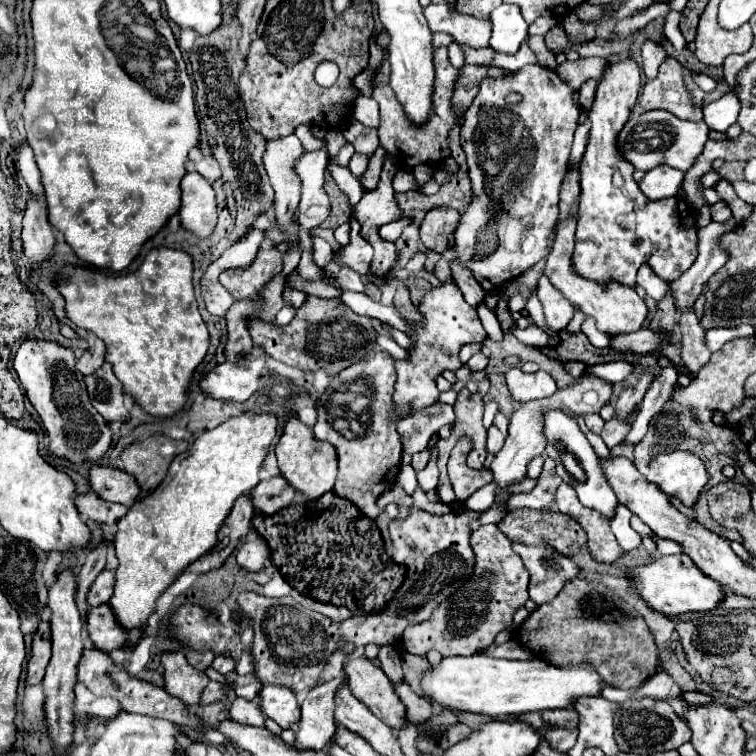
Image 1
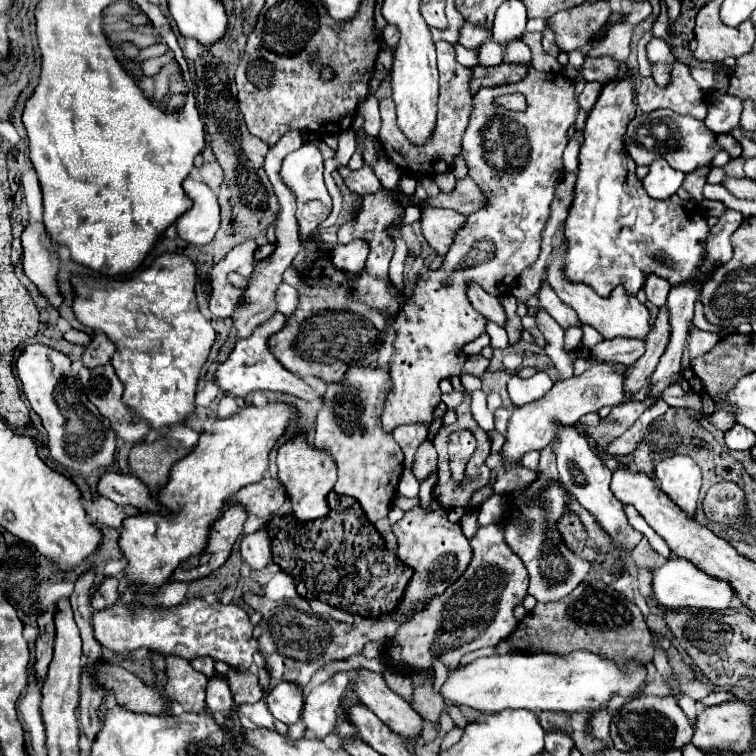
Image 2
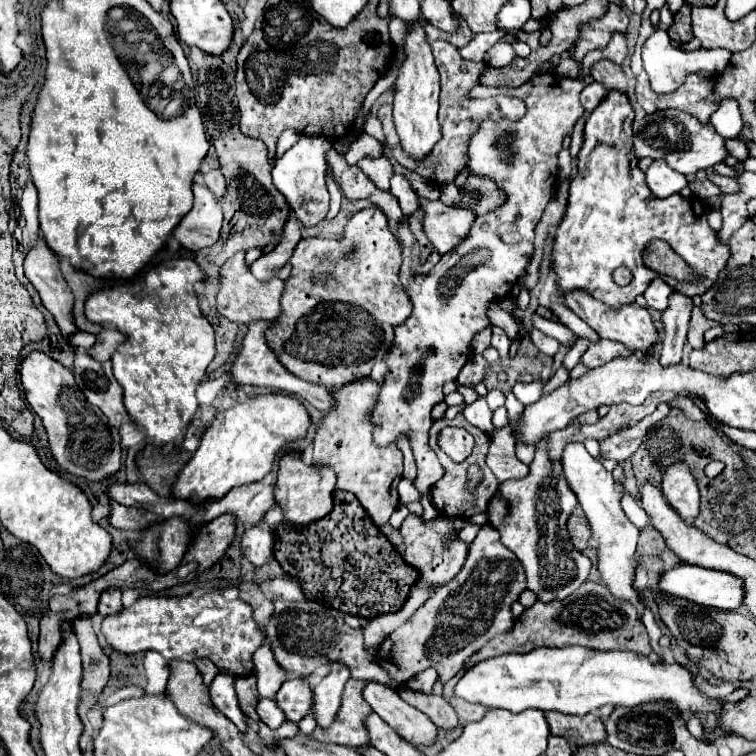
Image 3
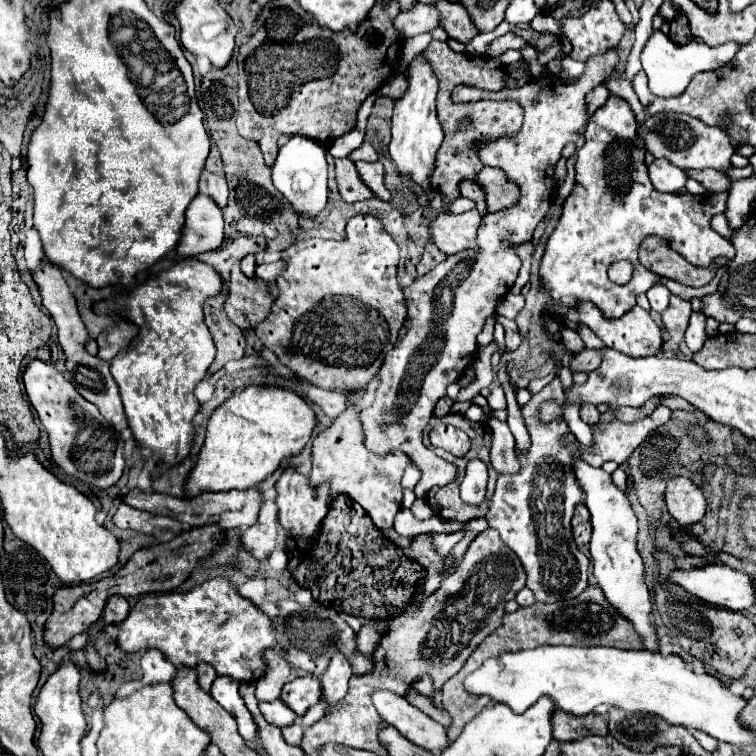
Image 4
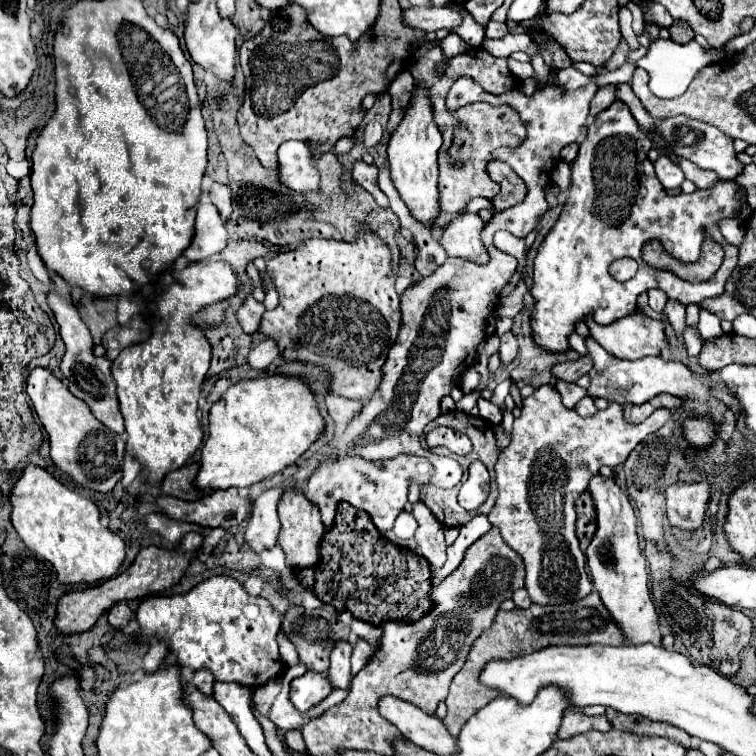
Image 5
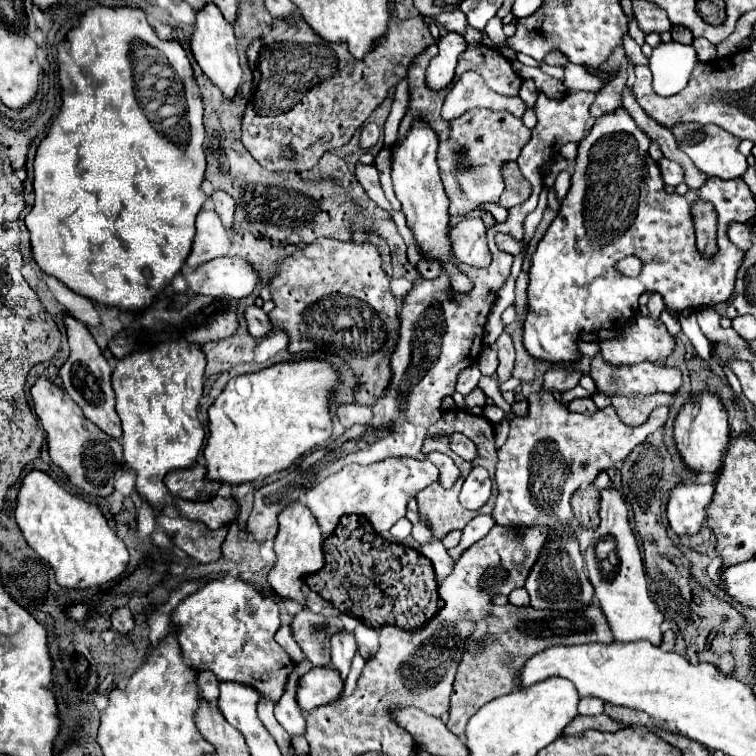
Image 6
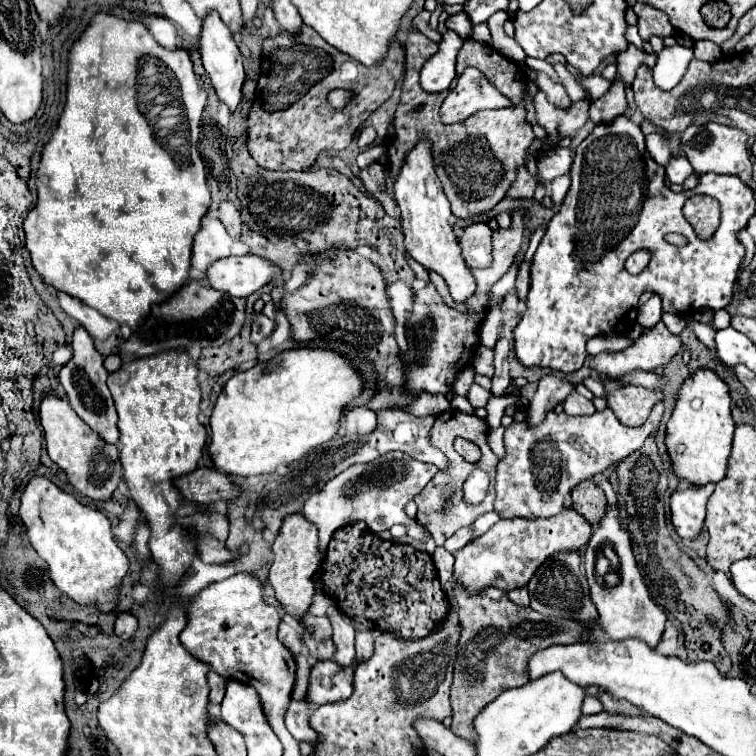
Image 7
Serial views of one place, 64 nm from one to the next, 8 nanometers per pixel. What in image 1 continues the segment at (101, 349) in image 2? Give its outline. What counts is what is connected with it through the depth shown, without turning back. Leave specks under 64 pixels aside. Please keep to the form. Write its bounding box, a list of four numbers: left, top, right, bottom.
[76,340,106,376]

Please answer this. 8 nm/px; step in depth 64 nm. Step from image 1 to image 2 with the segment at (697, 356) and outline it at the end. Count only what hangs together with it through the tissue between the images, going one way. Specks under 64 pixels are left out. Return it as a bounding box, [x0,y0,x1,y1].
[686,326,718,360]

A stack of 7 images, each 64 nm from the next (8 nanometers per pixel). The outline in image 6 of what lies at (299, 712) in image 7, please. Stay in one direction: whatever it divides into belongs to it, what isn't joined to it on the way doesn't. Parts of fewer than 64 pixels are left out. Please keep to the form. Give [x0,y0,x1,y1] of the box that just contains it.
[274,666,306,734]

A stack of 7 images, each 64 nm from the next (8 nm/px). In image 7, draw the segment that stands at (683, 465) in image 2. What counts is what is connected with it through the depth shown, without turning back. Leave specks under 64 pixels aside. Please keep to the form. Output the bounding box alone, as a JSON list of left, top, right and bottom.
[670,484,714,538]

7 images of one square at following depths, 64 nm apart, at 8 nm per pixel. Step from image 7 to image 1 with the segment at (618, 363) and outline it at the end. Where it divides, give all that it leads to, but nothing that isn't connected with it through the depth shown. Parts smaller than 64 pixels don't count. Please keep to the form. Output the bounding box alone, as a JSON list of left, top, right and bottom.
[544,214,648,336]

